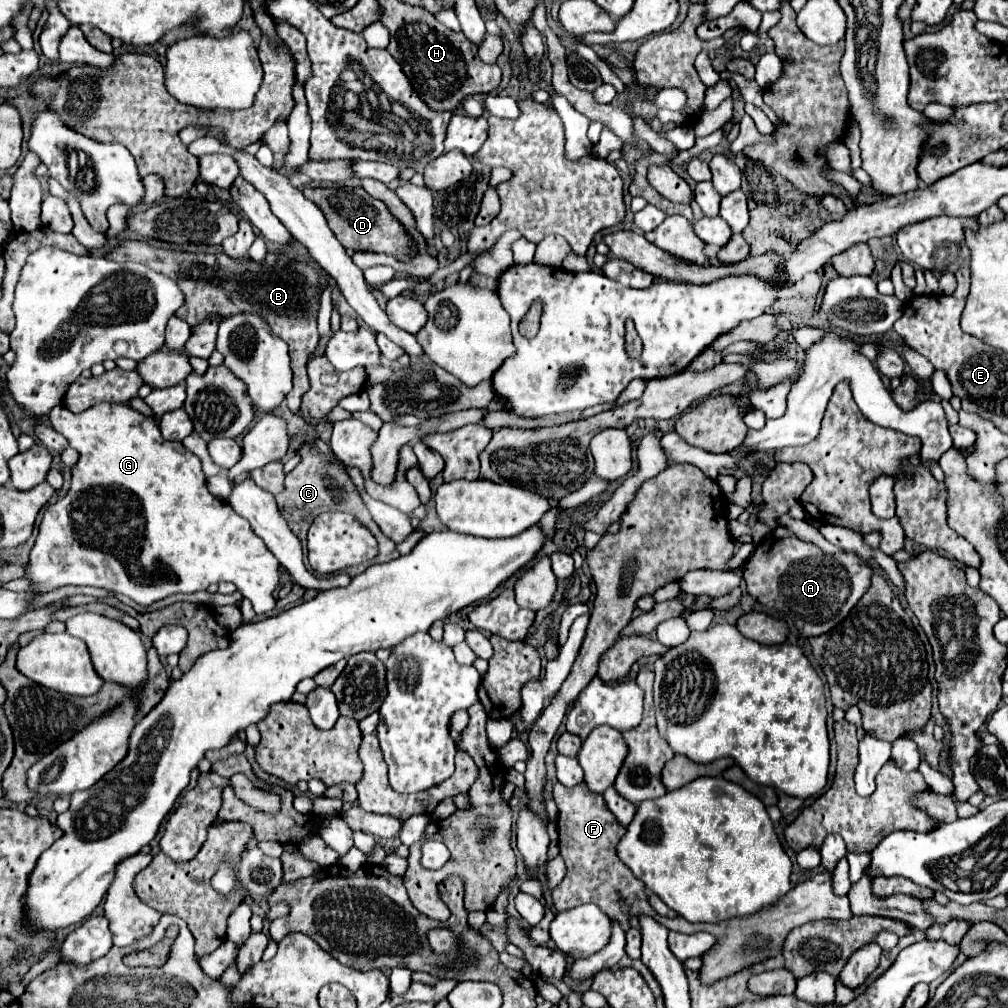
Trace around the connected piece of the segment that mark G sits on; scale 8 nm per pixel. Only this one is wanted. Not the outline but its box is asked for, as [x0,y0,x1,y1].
[26,402,280,614]

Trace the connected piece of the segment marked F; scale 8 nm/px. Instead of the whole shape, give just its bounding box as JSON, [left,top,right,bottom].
[552,784,658,922]

